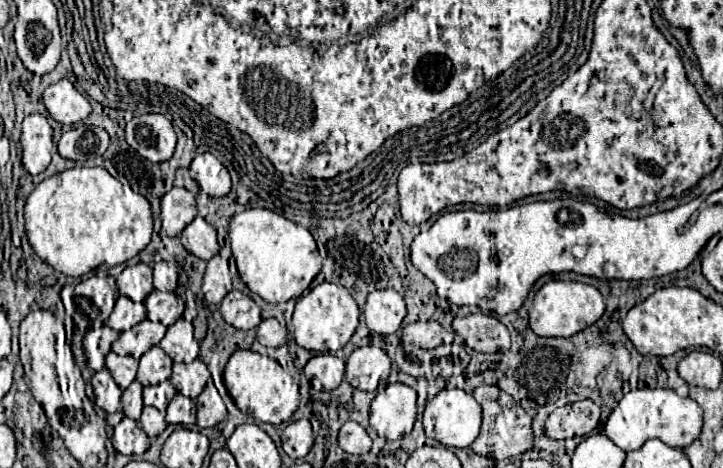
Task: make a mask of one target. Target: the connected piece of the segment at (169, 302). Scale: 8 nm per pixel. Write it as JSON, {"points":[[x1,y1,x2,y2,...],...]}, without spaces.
{"points":[[152,291,152,295,148,295,144,305,148,311,148,319,156,323,164,323,166,327,174,325,184,311,184,301,176,293]]}

